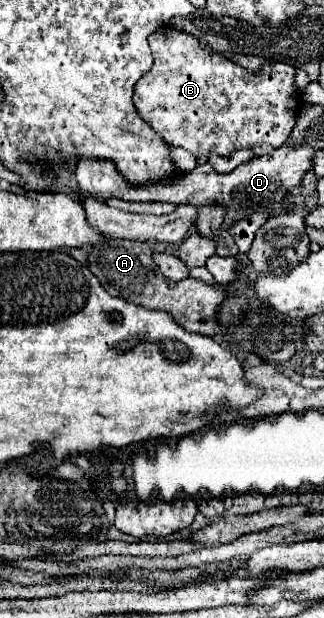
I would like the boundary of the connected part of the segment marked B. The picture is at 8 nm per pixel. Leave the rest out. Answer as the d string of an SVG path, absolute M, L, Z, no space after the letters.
M160 27L148 37L154 65L134 87L134 105L142 119L164 137L166 143L178 145L192 155L232 155L234 151L248 149L254 155L272 155L292 133L300 95L294 89L294 67L286 63L264 65L252 73L222 55L210 55L200 47L200 41L172 27Z

